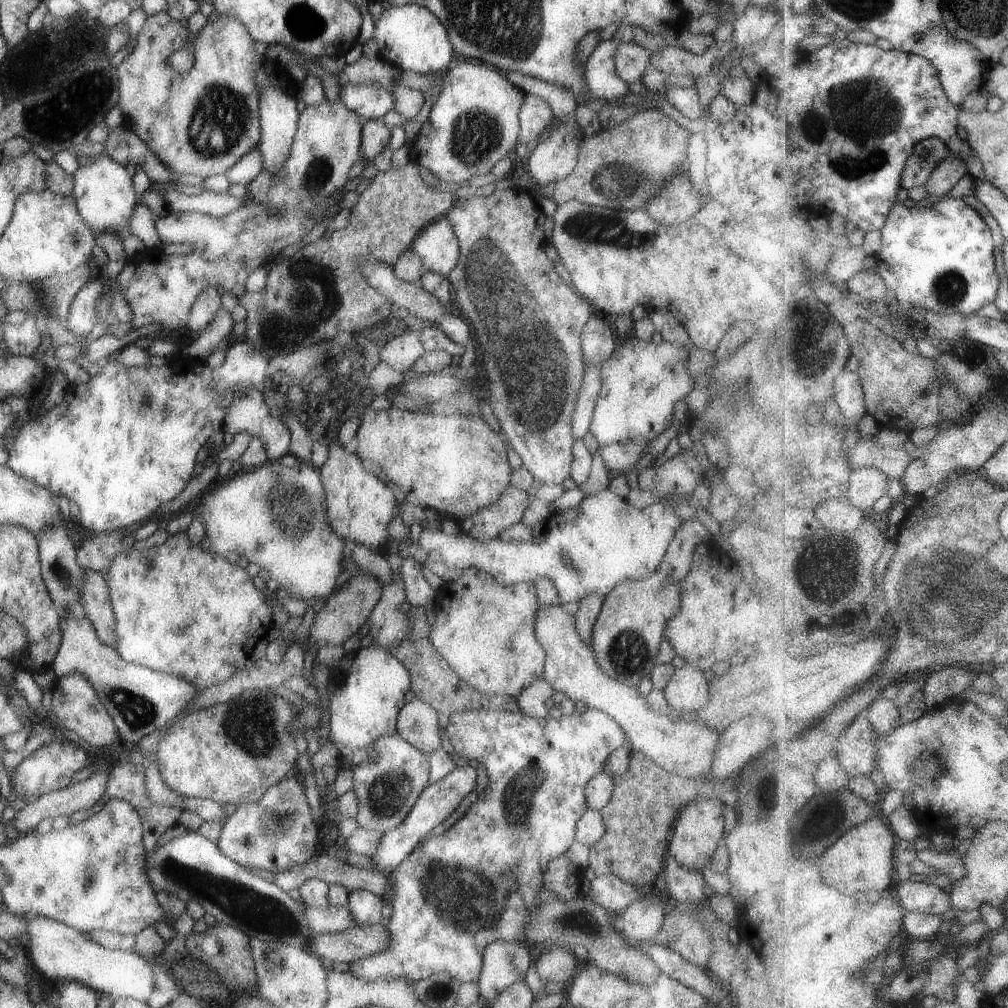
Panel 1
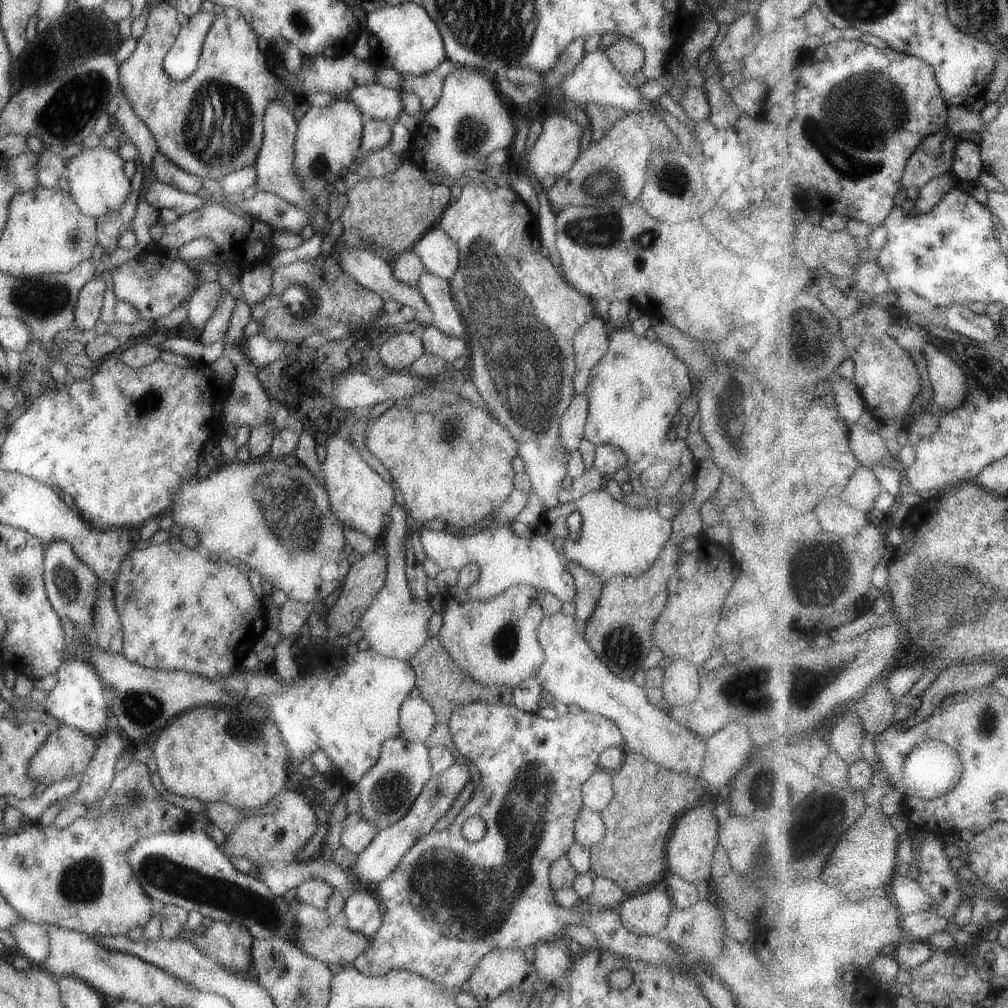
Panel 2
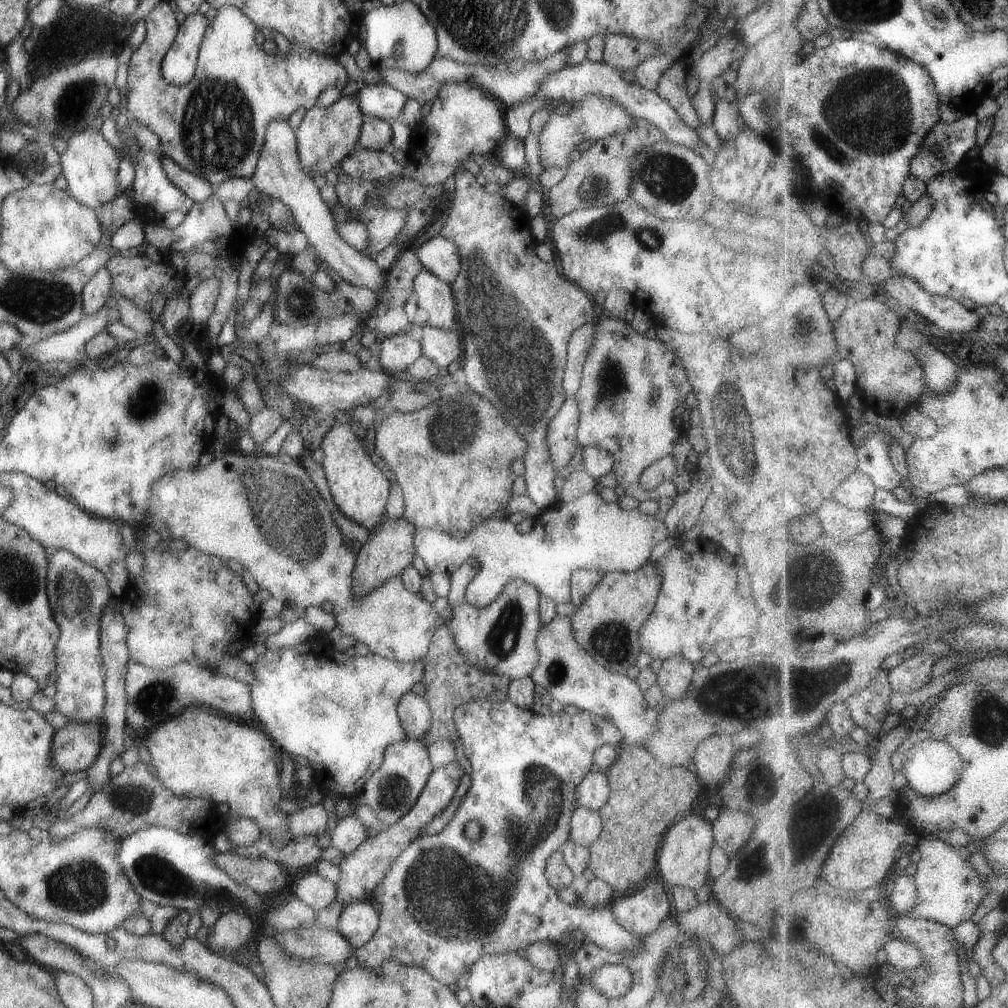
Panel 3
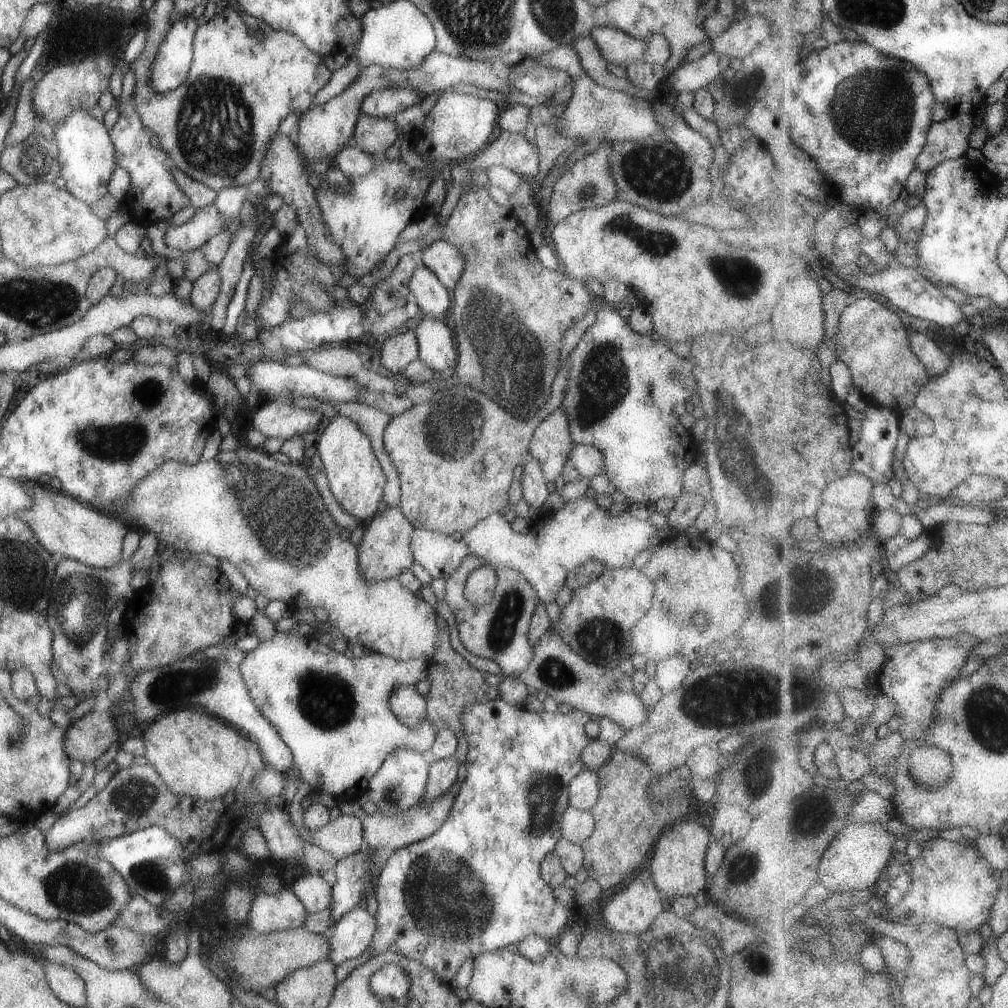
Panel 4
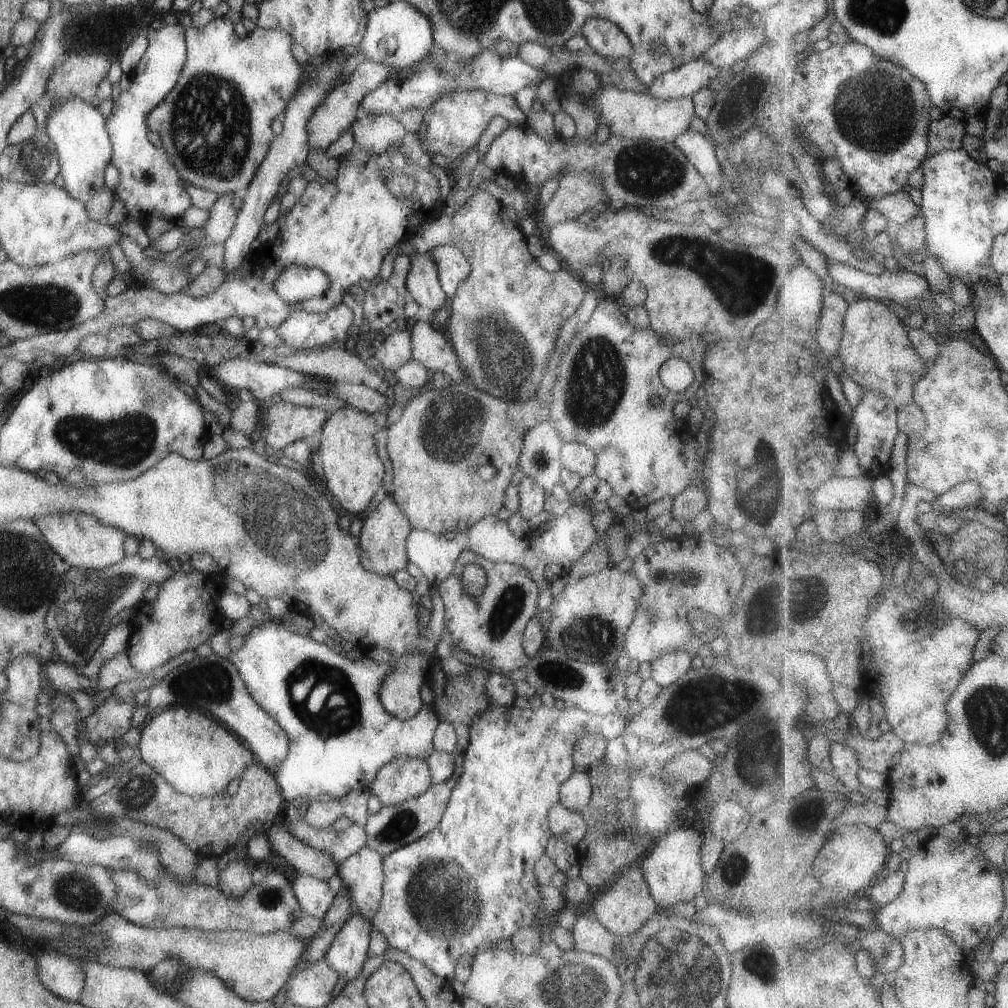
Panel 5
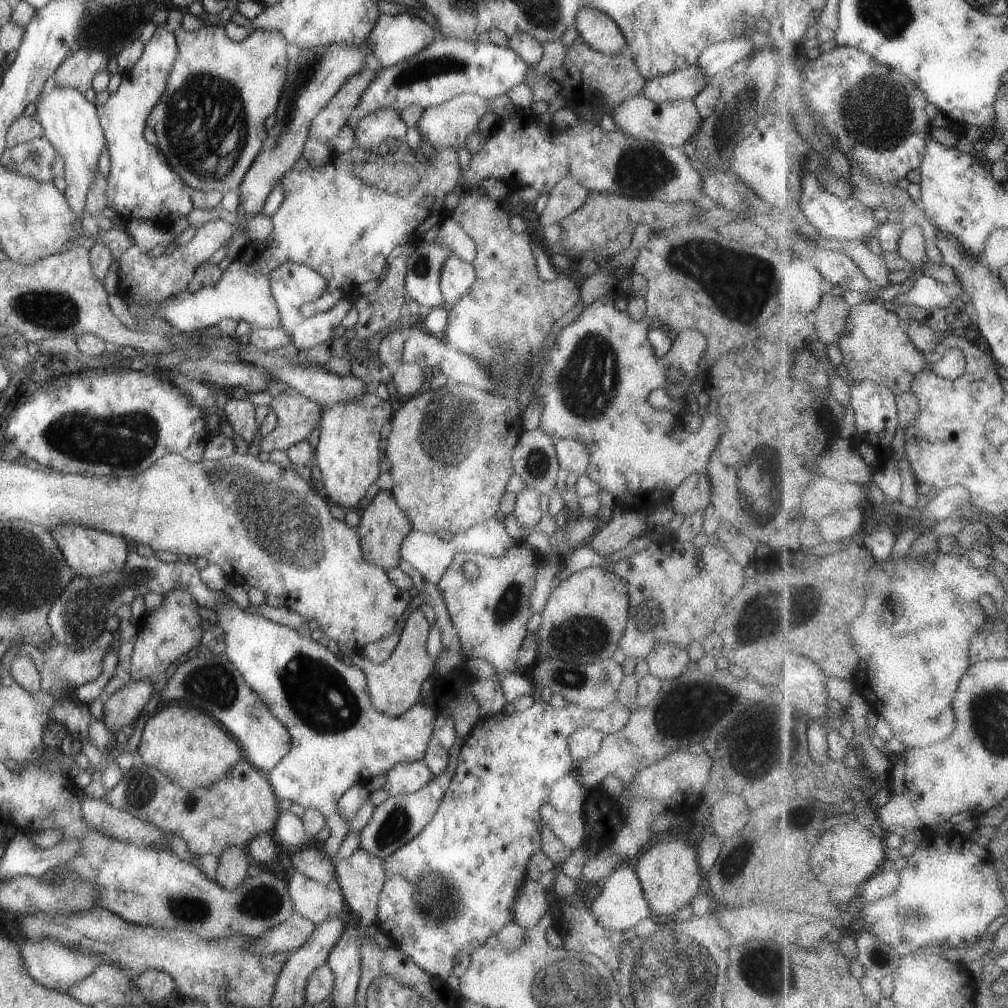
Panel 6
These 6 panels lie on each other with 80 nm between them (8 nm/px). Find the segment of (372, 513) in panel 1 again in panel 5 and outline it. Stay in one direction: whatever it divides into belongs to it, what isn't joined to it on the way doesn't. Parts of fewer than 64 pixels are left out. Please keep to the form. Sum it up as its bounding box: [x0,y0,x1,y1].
[318,394,391,517]

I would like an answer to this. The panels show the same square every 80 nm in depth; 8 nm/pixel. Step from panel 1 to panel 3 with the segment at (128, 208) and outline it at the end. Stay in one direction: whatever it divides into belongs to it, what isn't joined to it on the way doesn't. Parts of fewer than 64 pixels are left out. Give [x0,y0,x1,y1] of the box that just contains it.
[59,125,120,210]

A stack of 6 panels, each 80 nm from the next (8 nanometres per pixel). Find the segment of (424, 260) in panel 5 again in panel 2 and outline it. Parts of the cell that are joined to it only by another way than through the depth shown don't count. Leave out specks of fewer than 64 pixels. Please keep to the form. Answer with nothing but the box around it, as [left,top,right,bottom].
[416,271,465,338]

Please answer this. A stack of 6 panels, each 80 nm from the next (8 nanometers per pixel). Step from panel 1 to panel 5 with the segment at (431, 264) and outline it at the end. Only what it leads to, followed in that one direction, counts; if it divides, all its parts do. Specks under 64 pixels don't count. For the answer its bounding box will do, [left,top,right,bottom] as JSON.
[426,245,469,301]

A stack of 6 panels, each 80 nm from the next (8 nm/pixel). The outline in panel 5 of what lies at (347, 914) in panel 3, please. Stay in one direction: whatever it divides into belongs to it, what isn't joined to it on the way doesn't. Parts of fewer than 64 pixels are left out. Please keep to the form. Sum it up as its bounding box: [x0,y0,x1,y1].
[324,911,371,983]

